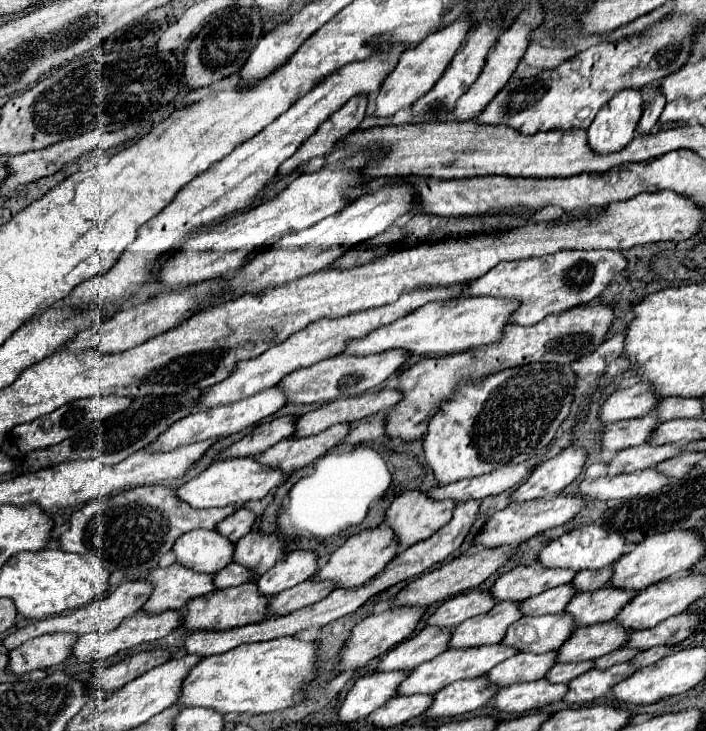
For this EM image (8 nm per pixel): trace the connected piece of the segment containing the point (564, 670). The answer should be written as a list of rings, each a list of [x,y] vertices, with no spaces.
[[[581,661],[581,663],[557,663],[549,673],[547,679],[553,683],[569,683],[571,679],[587,673],[595,667],[595,661]]]

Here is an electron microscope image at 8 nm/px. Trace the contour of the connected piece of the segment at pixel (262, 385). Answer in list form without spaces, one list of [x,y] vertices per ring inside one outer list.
[[[465,283],[449,285],[449,287],[441,287],[441,285],[421,287],[421,289],[415,289],[411,293],[403,293],[395,303],[389,303],[389,305],[381,305],[381,307],[373,307],[373,309],[365,309],[365,311],[355,311],[355,313],[349,313],[349,315],[337,317],[337,319],[319,319],[319,321],[307,325],[305,329],[297,331],[293,337],[289,337],[281,345],[275,345],[273,349],[269,349],[269,353],[255,357],[253,361],[241,361],[241,365],[237,365],[237,369],[225,381],[213,385],[211,389],[205,389],[203,395],[199,397],[197,405],[199,407],[227,405],[229,401],[239,401],[239,399],[251,397],[251,395],[259,393],[261,389],[267,389],[269,385],[277,385],[285,375],[289,375],[301,367],[311,367],[323,359],[339,355],[347,347],[349,341],[363,339],[373,329],[379,329],[381,325],[389,325],[389,323],[397,321],[399,317],[405,317],[405,313],[413,313],[415,309],[423,307],[429,301],[447,301],[447,299],[457,297],[465,287],[467,287]]]

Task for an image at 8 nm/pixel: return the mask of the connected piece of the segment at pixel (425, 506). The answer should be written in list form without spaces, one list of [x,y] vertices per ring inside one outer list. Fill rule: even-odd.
[[[419,489],[403,491],[393,499],[383,525],[393,527],[401,541],[401,551],[415,545],[421,539],[429,539],[437,533],[453,515],[455,503],[451,499],[435,501]]]

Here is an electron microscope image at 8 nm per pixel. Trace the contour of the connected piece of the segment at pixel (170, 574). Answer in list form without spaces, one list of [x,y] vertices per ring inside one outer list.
[[[179,563],[151,571],[149,581],[155,583],[155,591],[143,607],[143,611],[149,613],[161,613],[167,609],[181,611],[185,609],[187,601],[217,591],[217,587],[213,585],[213,575],[195,573]]]

